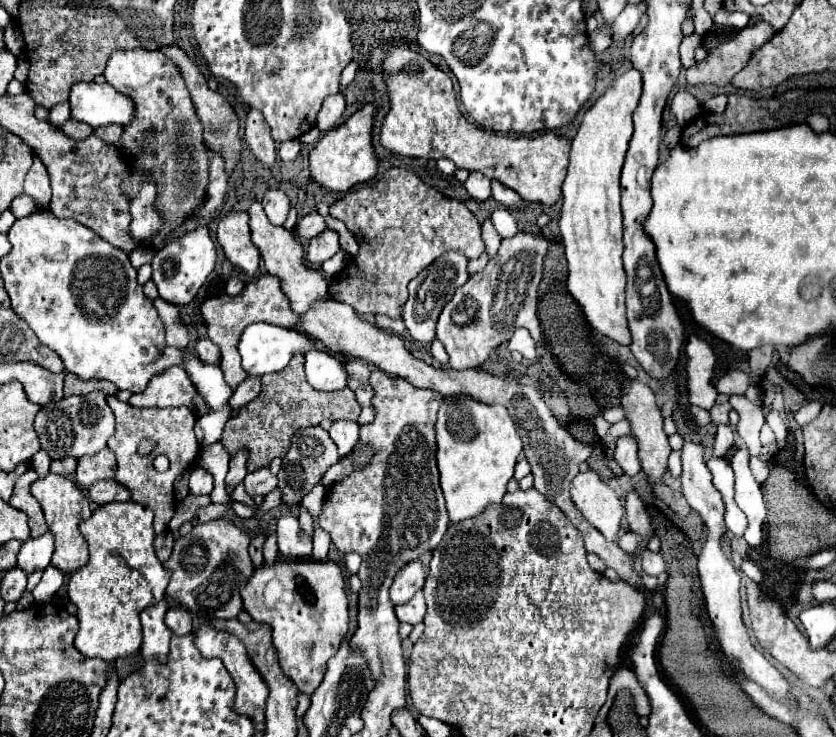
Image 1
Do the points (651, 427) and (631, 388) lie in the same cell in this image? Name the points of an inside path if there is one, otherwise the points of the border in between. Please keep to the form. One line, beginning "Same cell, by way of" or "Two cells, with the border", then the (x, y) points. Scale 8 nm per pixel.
Same cell, by way of (641, 408)

